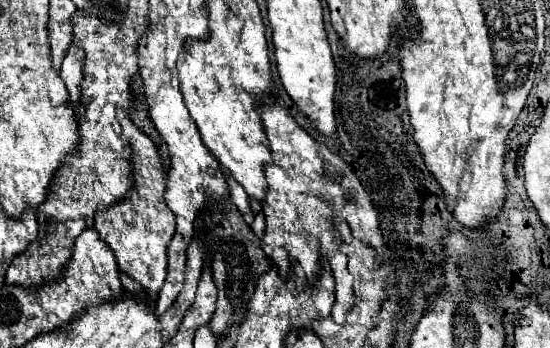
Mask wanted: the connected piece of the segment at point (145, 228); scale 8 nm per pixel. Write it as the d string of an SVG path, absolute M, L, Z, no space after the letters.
M117 108L117 118L123 126L123 136L129 138L133 146L135 188L125 196L125 200L109 206L105 212L97 212L95 230L99 232L101 240L113 250L119 270L139 282L145 292L157 296L167 276L167 246L175 234L175 216L165 204L167 168L163 166L163 158L157 152L155 144L139 132L139 128L127 118L121 108Z

